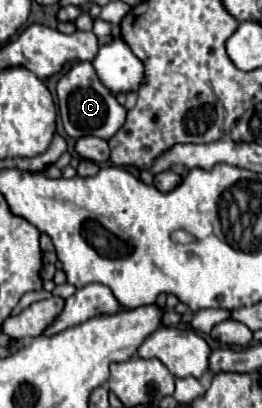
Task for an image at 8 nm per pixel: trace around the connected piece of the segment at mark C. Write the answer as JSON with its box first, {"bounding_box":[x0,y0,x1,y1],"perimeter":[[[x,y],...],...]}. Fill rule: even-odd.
{"bounding_box":[57,61,125,141],"perimeter":[[[89,61],[75,63],[69,73],[65,73],[57,83],[59,97],[59,113],[65,127],[65,133],[73,139],[93,135],[109,141],[125,123],[125,107],[117,103],[117,99],[107,91],[107,87],[97,79]]]}

